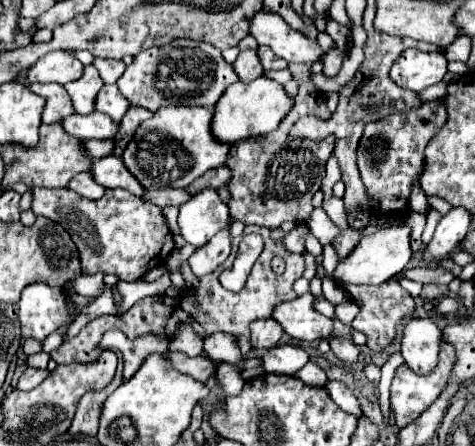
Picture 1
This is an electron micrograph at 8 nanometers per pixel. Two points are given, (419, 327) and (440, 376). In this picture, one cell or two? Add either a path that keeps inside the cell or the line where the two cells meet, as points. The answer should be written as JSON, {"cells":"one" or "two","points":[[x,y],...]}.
{"cells":"two","points":[[405,363],[417,374],[425,375],[430,373],[437,365],[440,343],[443,338]]}

